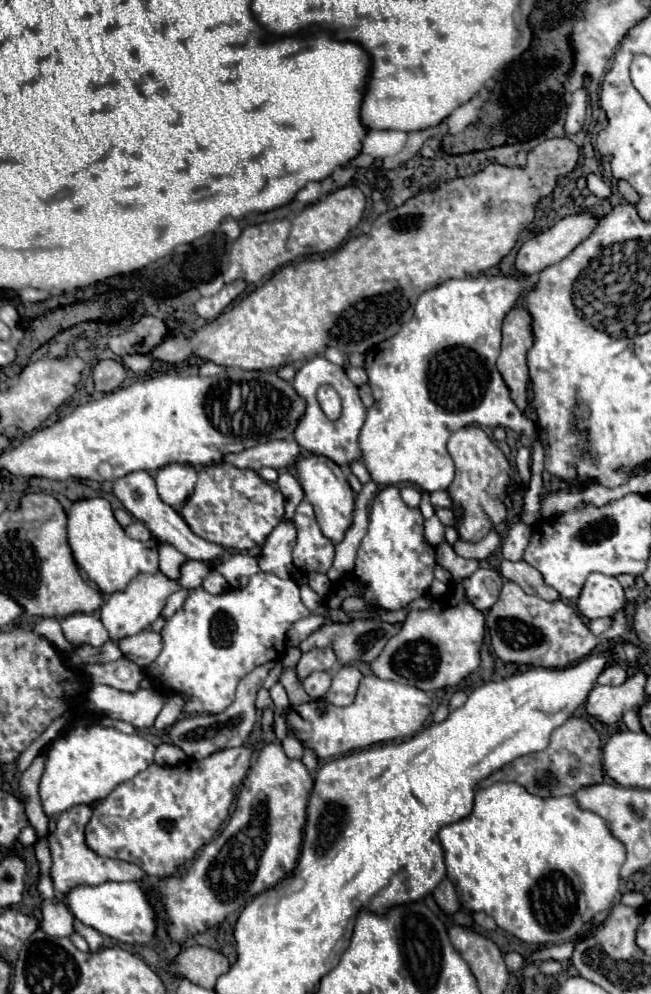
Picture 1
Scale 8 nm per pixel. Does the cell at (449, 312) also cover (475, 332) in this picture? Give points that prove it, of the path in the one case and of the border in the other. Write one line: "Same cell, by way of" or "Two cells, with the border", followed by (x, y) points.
Same cell, by way of (461, 325)

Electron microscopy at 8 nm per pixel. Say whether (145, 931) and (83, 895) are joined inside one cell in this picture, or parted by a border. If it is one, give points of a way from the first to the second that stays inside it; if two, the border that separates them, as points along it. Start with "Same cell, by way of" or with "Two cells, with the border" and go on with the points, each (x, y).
Same cell, by way of (145, 911)

